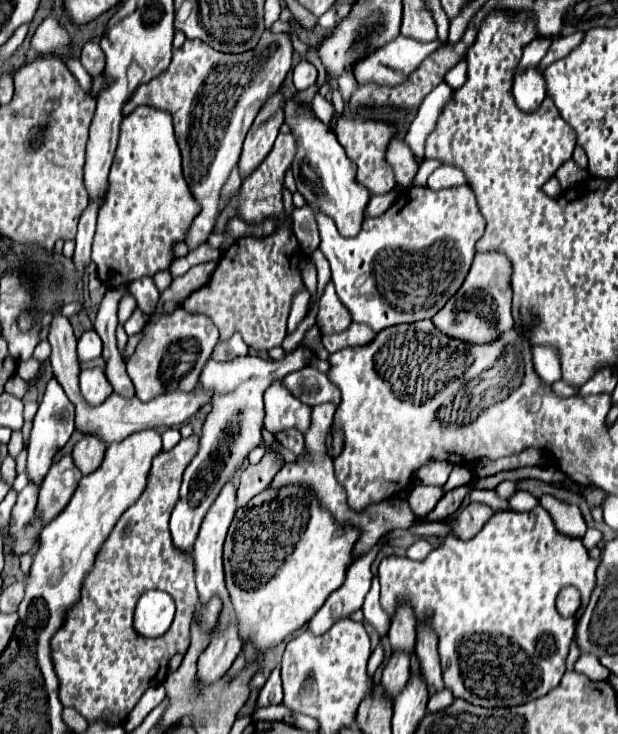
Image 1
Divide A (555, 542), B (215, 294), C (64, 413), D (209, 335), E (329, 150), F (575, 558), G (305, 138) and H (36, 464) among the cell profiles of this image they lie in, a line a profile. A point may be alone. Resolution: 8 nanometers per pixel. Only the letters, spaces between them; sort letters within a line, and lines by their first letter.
A F
B
C H
D
E G

